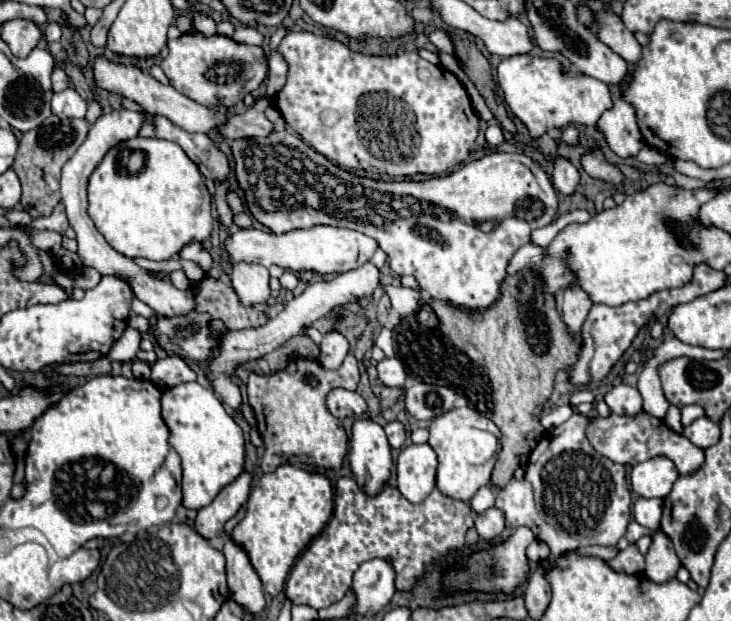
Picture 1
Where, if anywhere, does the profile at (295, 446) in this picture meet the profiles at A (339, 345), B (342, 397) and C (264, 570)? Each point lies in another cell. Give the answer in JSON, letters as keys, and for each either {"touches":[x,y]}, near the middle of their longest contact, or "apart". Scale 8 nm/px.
{"A":{"touches":[333,368]},"B":{"touches":[326,399]},"C":{"touches":[270,472]}}

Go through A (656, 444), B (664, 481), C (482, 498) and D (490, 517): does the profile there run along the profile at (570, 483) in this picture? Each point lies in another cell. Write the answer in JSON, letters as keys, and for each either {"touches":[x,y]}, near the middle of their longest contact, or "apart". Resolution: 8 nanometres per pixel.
{"A":{"touches":[596,449]},"B":{"touches":[629,485]},"C":{"touches":[495,497]},"D":{"touches":[502,512]}}

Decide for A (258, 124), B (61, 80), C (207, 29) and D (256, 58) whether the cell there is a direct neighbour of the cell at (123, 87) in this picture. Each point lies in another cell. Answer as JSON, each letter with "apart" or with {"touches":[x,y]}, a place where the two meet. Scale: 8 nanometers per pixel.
{"A":{"touches":[221,124]},"B":"apart","C":"apart","D":{"touches":[195,100]}}

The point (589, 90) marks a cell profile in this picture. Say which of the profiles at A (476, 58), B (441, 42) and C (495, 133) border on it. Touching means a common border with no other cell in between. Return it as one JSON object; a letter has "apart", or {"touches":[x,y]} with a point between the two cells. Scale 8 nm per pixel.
{"A":{"touches":[508,111]},"B":"apart","C":"apart"}

